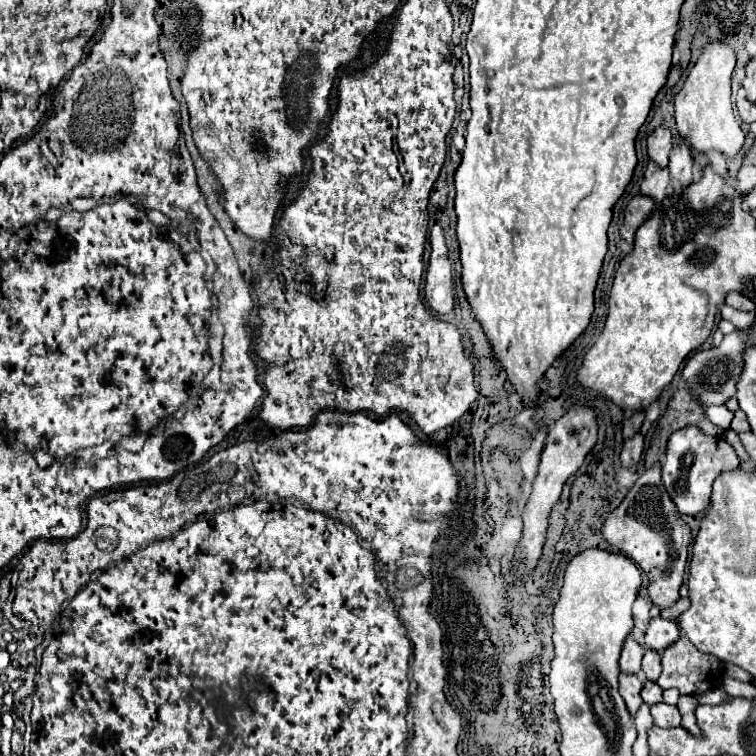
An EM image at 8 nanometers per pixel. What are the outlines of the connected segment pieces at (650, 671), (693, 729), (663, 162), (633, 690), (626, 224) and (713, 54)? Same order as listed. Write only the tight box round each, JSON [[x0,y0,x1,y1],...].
[[643,646,661,682],[677,696,699,734],[647,126,671,166],[619,674,643,716],[621,194,655,244],[675,40,743,158]]

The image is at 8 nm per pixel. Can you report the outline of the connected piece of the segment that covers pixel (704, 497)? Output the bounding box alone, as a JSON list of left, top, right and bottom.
[663,426,739,516]

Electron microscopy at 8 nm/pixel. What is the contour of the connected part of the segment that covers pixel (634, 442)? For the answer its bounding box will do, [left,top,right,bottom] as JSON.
[621,432,643,468]

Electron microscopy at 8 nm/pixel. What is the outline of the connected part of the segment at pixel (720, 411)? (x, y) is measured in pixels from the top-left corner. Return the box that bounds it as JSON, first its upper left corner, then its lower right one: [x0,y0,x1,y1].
[705,406,733,430]

